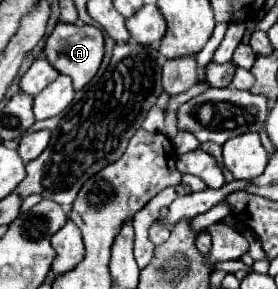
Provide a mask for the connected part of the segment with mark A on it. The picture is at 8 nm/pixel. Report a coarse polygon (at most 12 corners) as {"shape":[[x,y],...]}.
{"shape":[[57,23],[43,55],[79,91],[103,59],[97,27]]}

